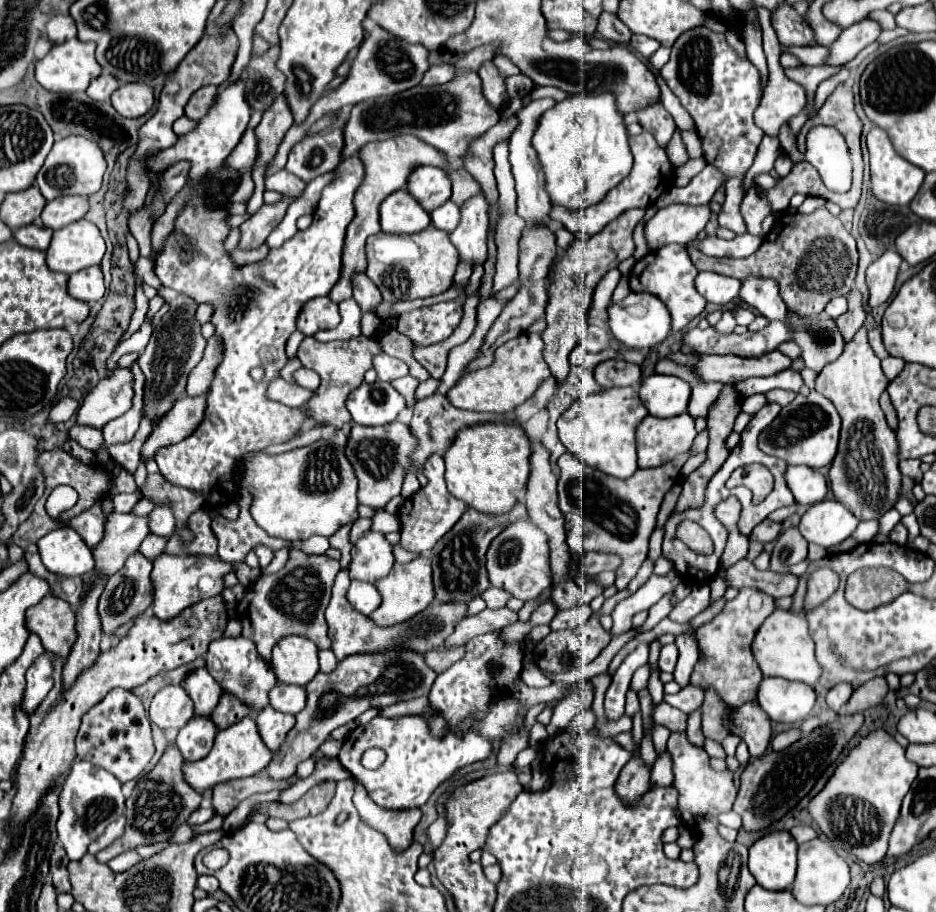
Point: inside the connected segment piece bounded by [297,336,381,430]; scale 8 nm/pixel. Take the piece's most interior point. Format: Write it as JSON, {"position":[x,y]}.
{"position":[341,365]}

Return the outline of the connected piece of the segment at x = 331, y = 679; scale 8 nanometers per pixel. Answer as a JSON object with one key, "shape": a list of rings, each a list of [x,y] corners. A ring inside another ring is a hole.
{"shape":[[[411,650],[383,652],[383,654],[355,654],[341,660],[333,674],[317,674],[307,688],[307,706],[295,716],[297,722],[289,730],[281,750],[275,752],[271,764],[267,766],[267,776],[273,780],[283,780],[295,774],[297,764],[311,758],[313,752],[329,738],[329,734],[355,720],[367,708],[385,708],[401,700],[413,700],[417,696],[429,694],[437,674],[425,664],[423,656]],[[377,680],[377,688],[367,688]],[[335,686],[335,696],[333,696]]]}

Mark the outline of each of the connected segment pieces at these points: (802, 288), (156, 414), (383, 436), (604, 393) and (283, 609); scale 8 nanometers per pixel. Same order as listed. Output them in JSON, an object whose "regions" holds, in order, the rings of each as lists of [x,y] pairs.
{"regions":[[[[819,208],[813,214],[781,214],[775,224],[773,230],[767,234],[767,238],[763,240],[763,244],[759,246],[759,250],[755,254],[751,254],[749,258],[733,259],[733,258],[713,258],[713,256],[705,256],[697,250],[697,242],[701,242],[706,237],[705,231],[701,231],[695,240],[689,242],[687,252],[693,260],[693,264],[697,266],[697,270],[712,271],[725,276],[735,276],[735,278],[745,278],[747,274],[761,274],[761,276],[769,276],[769,278],[777,278],[779,286],[781,286],[781,298],[787,304],[789,310],[797,310],[799,314],[821,314],[827,306],[827,302],[835,296],[845,296],[851,288],[853,288],[853,280],[855,280],[855,272],[857,272],[857,246],[855,246],[855,238],[843,228],[841,220],[835,218],[827,208]]],[[[161,288],[159,294],[169,304],[167,314],[161,318],[161,324],[153,328],[145,352],[139,356],[141,372],[145,374],[145,394],[143,394],[143,416],[151,422],[163,418],[173,404],[185,394],[187,376],[199,364],[205,350],[205,338],[201,334],[201,324],[195,320],[197,302],[193,298],[177,294],[175,290]]],[[[389,422],[385,426],[359,426],[353,424],[345,456],[351,462],[355,476],[359,480],[359,504],[371,506],[371,508],[385,508],[385,504],[401,492],[403,474],[409,466],[409,454],[415,448],[417,440],[409,432],[409,426],[401,422]]],[[[609,388],[579,398],[557,420],[561,444],[587,466],[601,470],[613,478],[629,478],[637,470],[635,428],[647,416],[635,388]]],[[[291,550],[287,564],[275,574],[261,574],[237,606],[237,616],[243,624],[243,636],[253,640],[261,658],[271,658],[271,648],[287,634],[301,634],[311,638],[319,648],[329,650],[325,610],[331,598],[331,586],[341,570],[339,560],[327,554],[311,556],[301,550]]]]}

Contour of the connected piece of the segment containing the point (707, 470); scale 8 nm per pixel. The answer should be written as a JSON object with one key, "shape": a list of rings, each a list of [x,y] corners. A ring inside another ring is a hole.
{"shape":[[[725,384],[723,392],[719,394],[717,402],[715,402],[715,408],[709,410],[709,416],[707,416],[707,428],[709,428],[709,448],[707,448],[707,460],[703,466],[699,466],[693,474],[693,492],[703,492],[703,498],[705,498],[705,488],[709,484],[709,480],[713,478],[713,474],[721,468],[721,464],[727,460],[729,456],[729,450],[725,448],[725,438],[731,434],[733,430],[733,422],[737,418],[737,414],[741,412],[741,398],[739,394],[735,392],[735,386],[733,384]]]}

